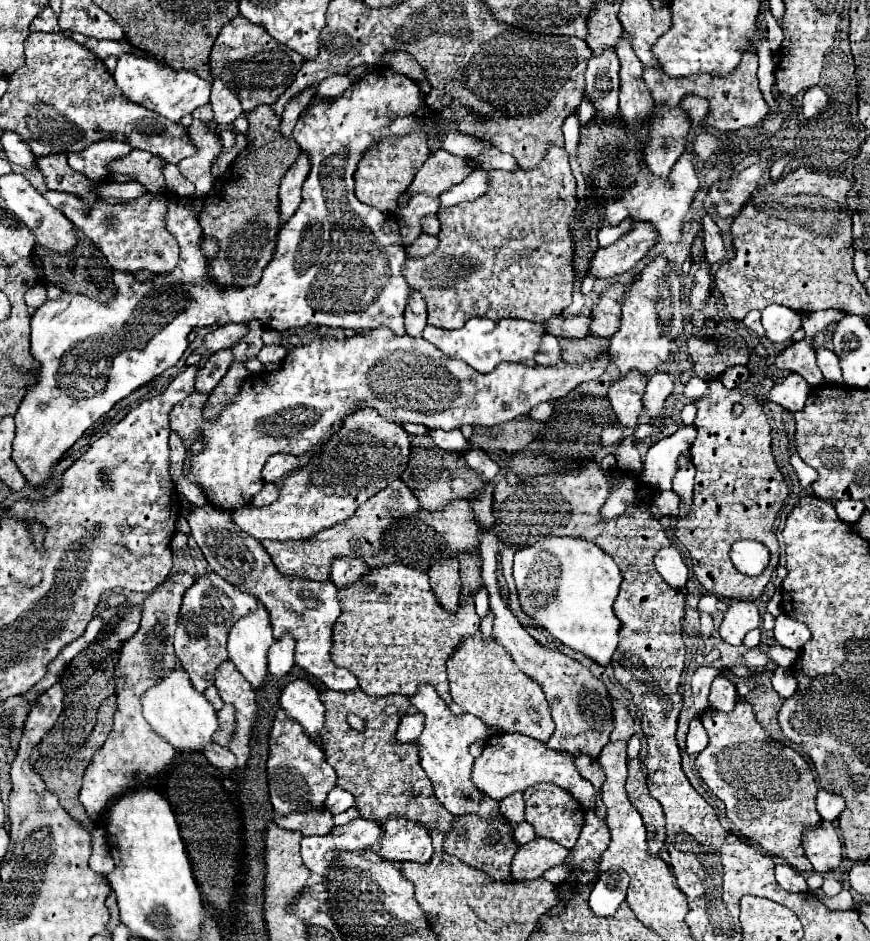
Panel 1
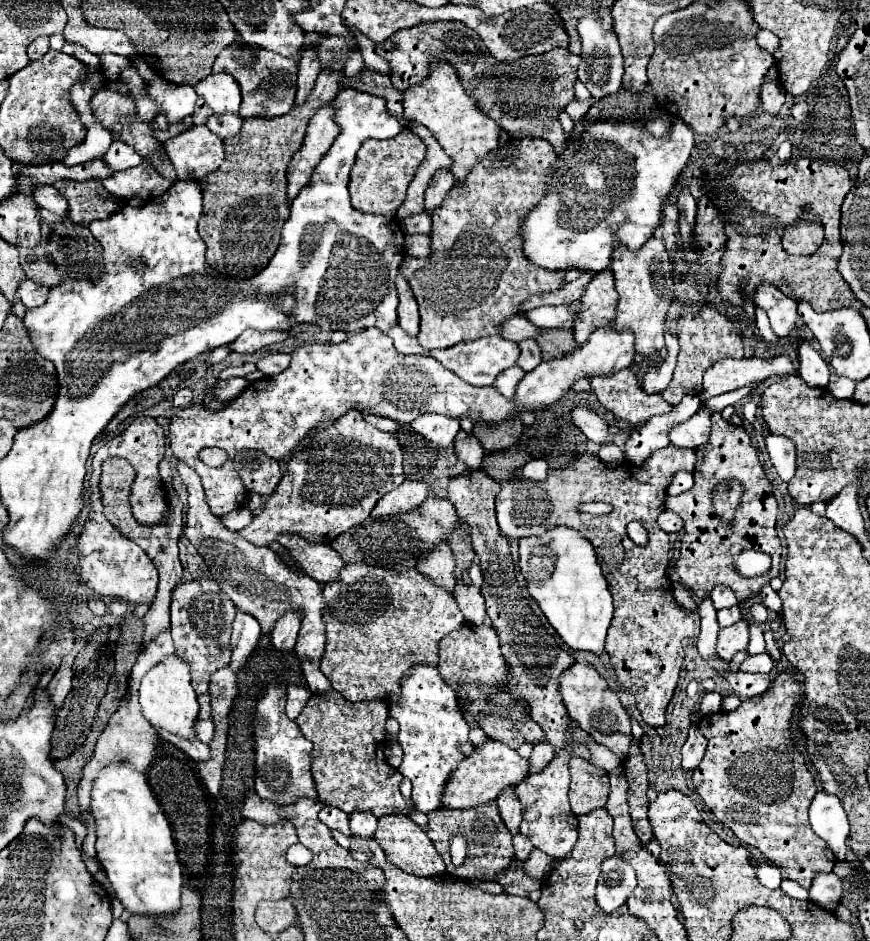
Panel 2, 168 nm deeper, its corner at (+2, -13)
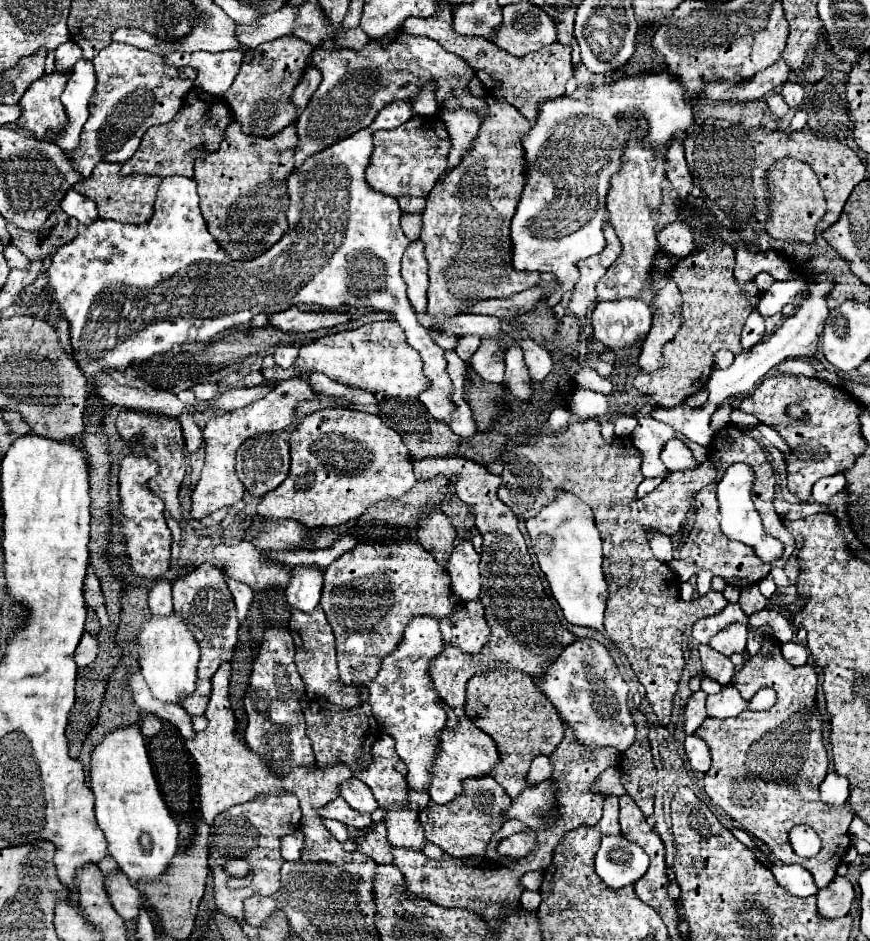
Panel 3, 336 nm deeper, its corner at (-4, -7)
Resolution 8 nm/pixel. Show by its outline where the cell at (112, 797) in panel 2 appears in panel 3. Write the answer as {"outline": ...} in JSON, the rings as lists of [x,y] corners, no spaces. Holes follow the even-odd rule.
{"outline":[[[138,725],[106,735],[94,749],[90,787],[96,795],[96,821],[108,841],[108,853],[116,859],[122,873],[134,883],[152,883],[162,877],[178,853],[178,825],[162,801]]]}

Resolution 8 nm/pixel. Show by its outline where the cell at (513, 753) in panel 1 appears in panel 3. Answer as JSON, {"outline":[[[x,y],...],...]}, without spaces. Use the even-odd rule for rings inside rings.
{"outline":[[[460,719],[460,725],[456,729],[448,729],[442,733],[442,755],[438,759],[438,767],[434,767],[434,779],[430,783],[430,797],[434,803],[444,805],[454,801],[462,795],[462,785],[468,779],[476,777],[488,777],[492,769],[500,763],[500,751],[490,735],[486,735],[482,729],[474,727],[470,719]]]}

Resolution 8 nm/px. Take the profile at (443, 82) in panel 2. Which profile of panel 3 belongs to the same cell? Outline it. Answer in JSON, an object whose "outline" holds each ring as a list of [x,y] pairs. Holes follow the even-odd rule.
{"outline":[[[394,31],[386,39],[370,39],[366,49],[318,49],[312,53],[312,65],[320,69],[322,83],[310,97],[308,107],[300,113],[296,131],[296,169],[312,157],[314,153],[354,135],[356,131],[368,127],[374,121],[378,109],[390,101],[406,99],[412,101],[420,95],[426,81],[434,81],[434,99],[440,109],[456,111],[466,109],[478,115],[482,121],[488,117],[486,95],[474,95],[470,91],[470,81],[474,79],[474,69],[442,45],[428,37],[410,37],[404,31]]]}

